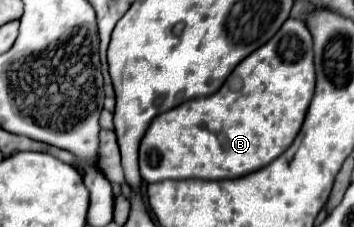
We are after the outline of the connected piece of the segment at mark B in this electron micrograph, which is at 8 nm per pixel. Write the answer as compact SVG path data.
M287 19L273 39L269 39L233 69L217 93L191 99L171 111L159 113L151 121L139 147L141 177L147 183L165 179L233 179L269 165L297 137L305 121L307 107L313 99L313 89L315 65L311 33L303 21Z

